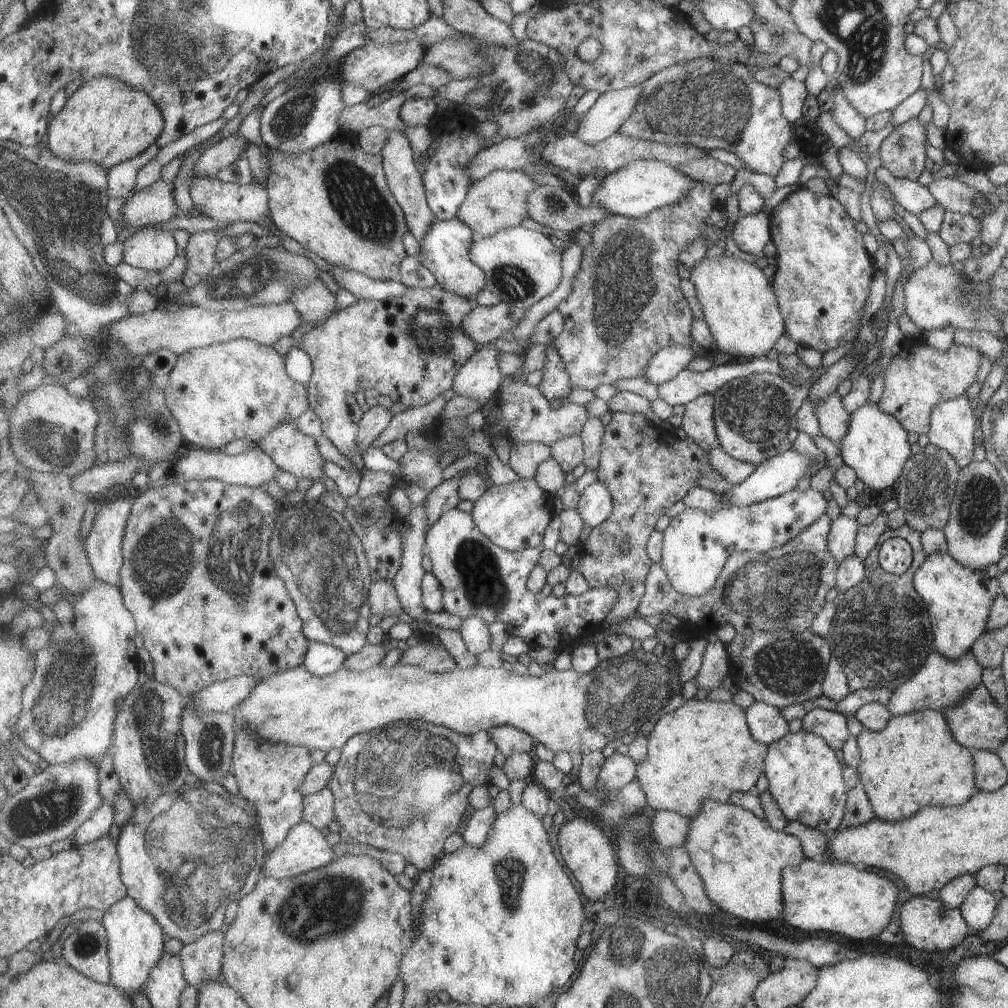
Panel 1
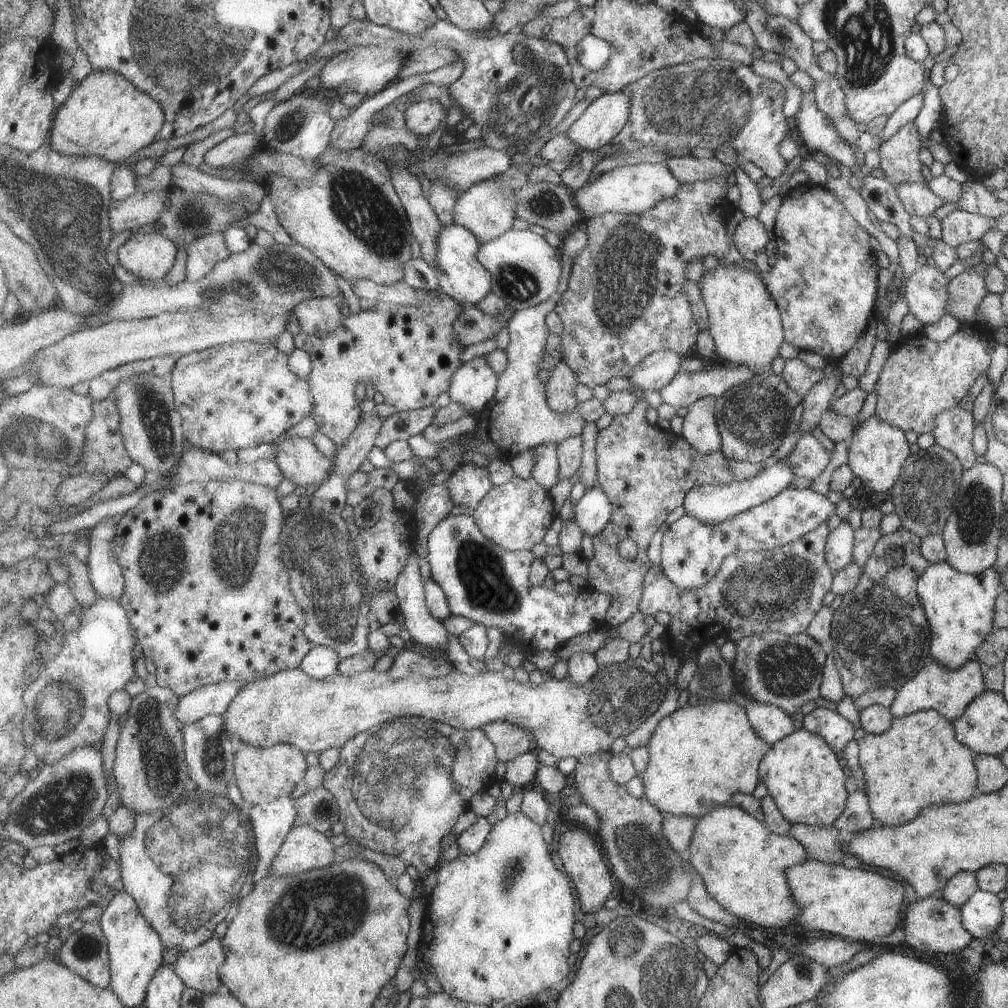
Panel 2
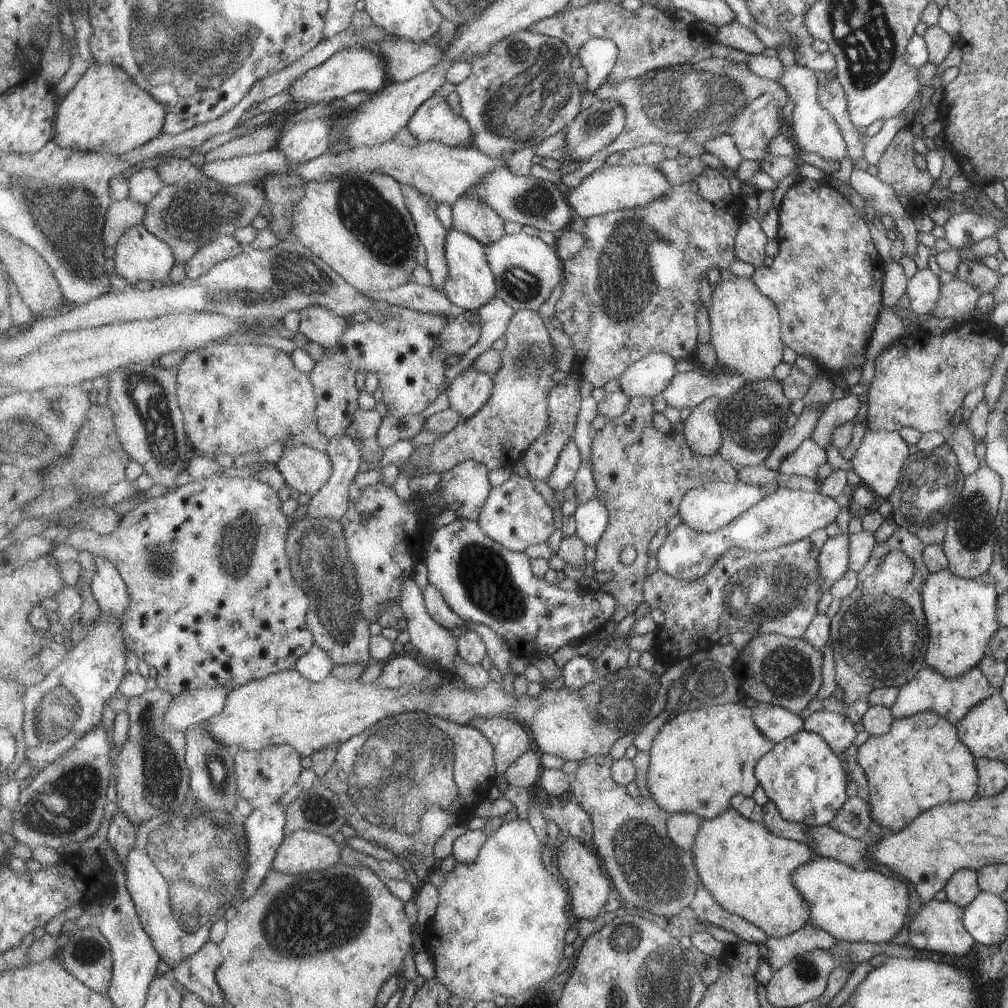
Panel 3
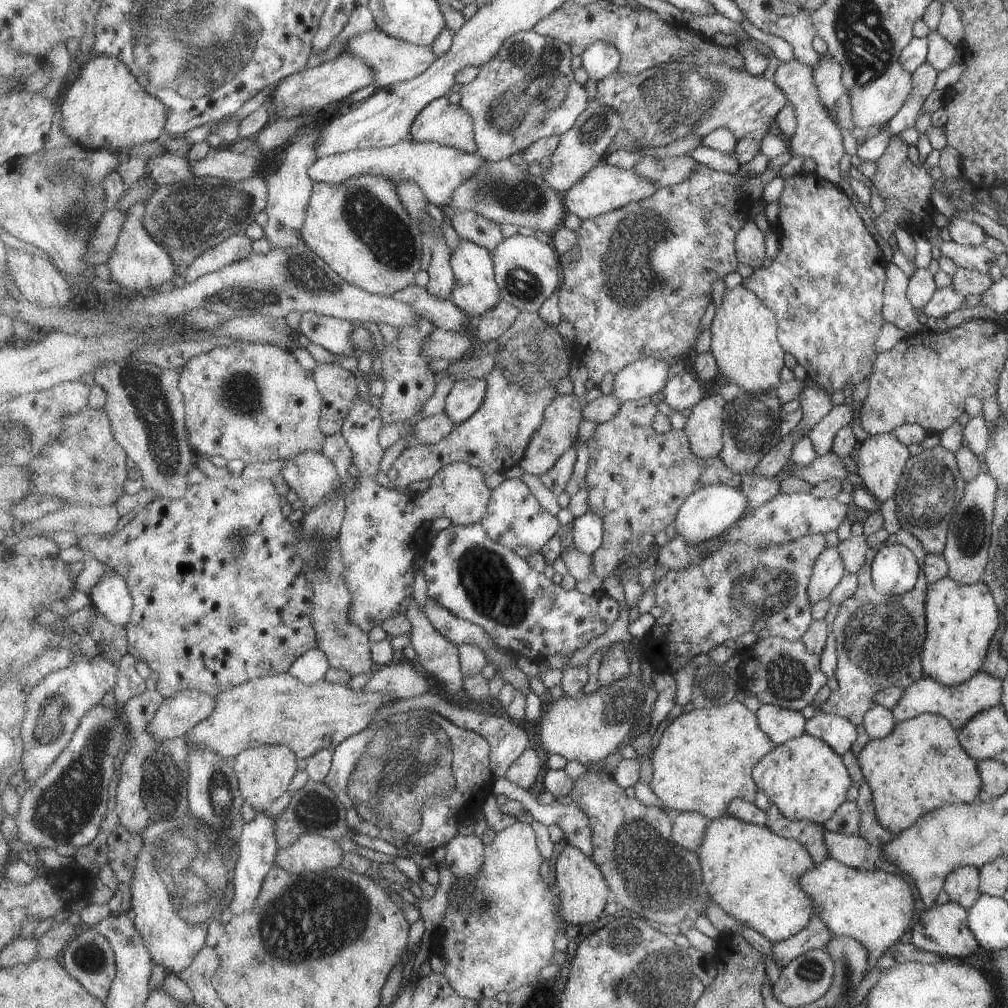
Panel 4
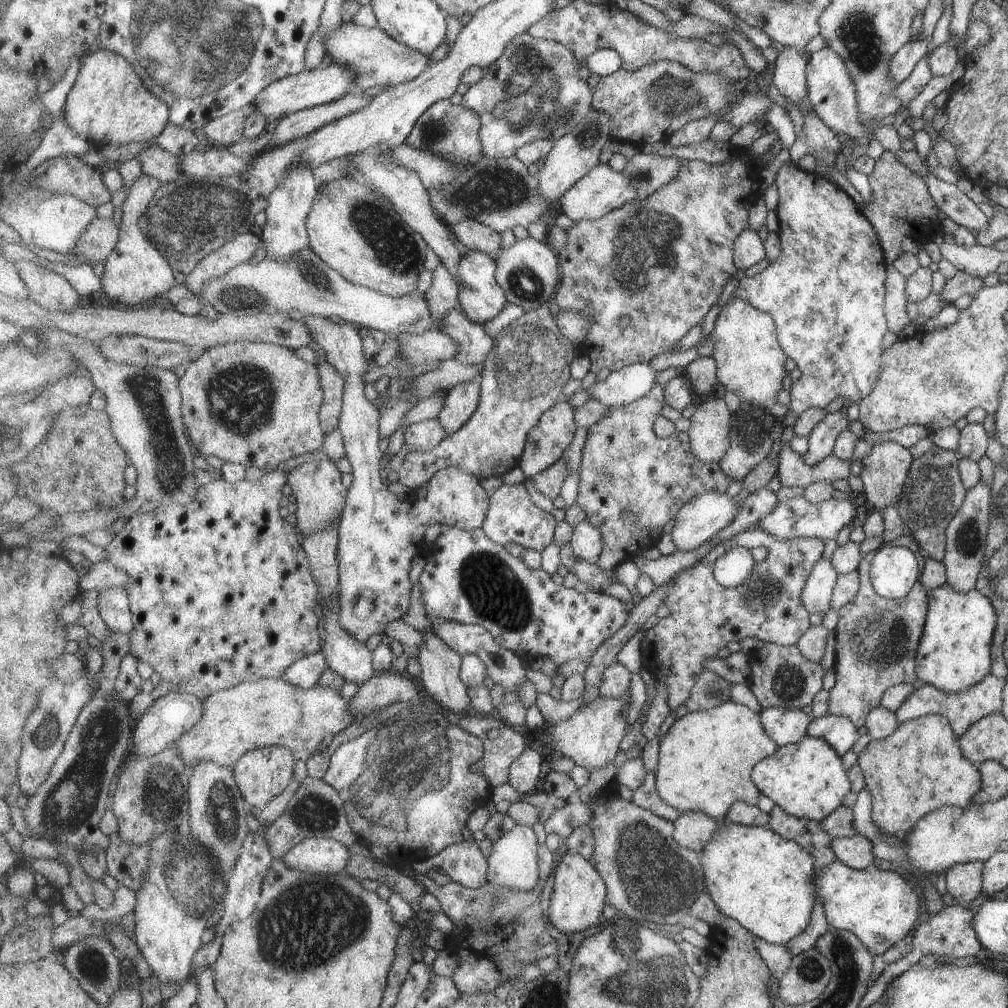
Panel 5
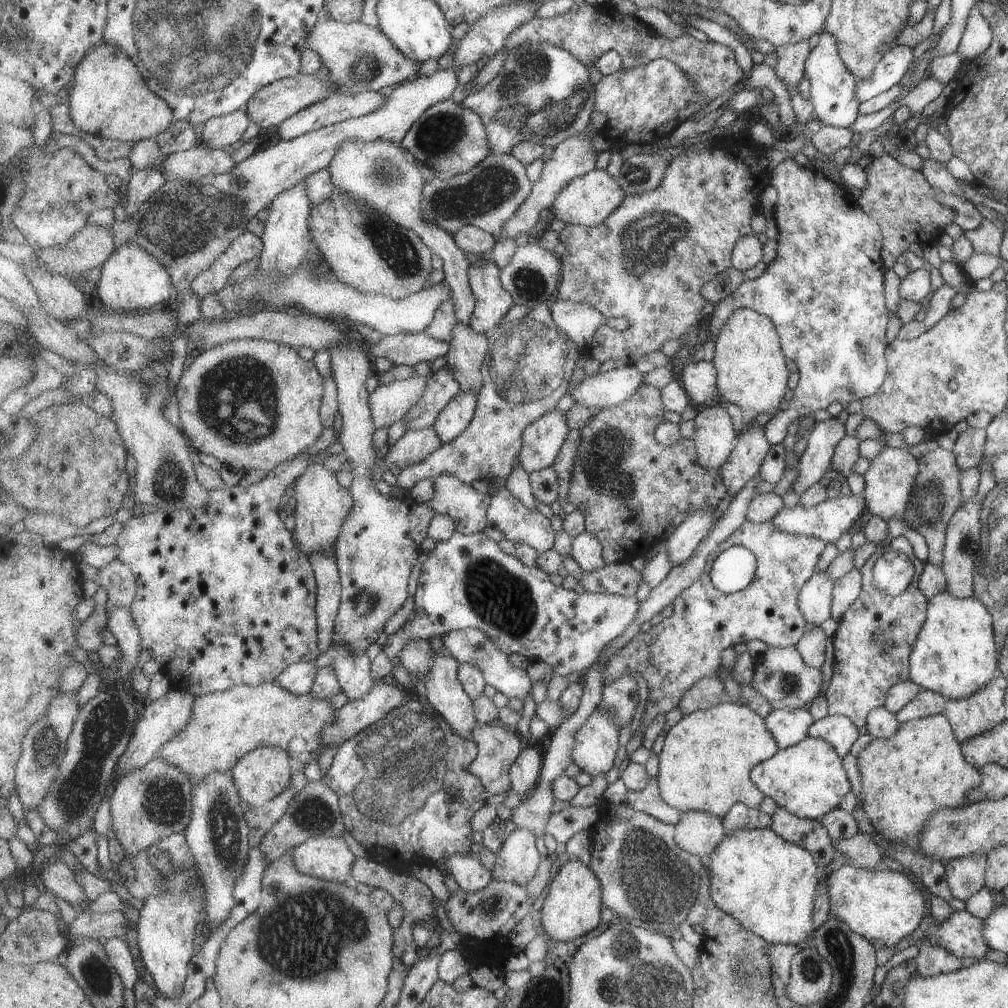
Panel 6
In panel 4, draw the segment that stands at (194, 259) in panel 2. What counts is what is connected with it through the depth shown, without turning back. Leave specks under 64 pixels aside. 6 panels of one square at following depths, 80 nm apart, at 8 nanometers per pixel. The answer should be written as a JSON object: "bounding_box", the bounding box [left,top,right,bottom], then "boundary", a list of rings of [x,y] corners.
{"bounding_box":[184,233,253,282],"boundary":[[[245,233],[235,234],[234,236],[225,238],[221,244],[217,244],[217,247],[210,248],[209,251],[203,252],[203,254],[189,266],[184,276],[185,281],[196,282],[199,278],[207,274],[225,268],[227,264],[248,258],[253,254],[251,242],[251,238],[247,238]]]}

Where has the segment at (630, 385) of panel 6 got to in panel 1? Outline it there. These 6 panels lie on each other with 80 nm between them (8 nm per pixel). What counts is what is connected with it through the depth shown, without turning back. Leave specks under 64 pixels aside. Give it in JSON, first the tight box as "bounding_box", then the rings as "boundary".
{"bounding_box":[644,345,697,386],"boundary":[[[671,345],[657,352],[650,360],[646,368],[644,377],[647,381],[656,386],[668,383],[677,378],[681,372],[685,372],[687,364],[695,358],[697,354],[693,352],[692,347],[681,345]]]}

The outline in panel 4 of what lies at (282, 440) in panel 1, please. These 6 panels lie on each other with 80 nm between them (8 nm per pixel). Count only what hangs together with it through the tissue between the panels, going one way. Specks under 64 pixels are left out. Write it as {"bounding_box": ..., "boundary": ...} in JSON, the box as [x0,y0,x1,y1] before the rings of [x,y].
{"bounding_box":[281,452,339,516],"boundary":[[[301,452],[284,461],[281,475],[304,501],[304,516],[313,512],[339,486],[339,474],[333,460],[322,452]]]}

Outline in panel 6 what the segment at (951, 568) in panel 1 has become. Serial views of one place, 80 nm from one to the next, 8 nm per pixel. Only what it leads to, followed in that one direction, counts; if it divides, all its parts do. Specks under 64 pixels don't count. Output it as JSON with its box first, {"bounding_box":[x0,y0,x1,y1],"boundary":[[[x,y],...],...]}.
{"bounding_box":[909,590,999,699],"boundary":[[[943,590],[928,598],[924,626],[909,656],[910,682],[951,699],[967,698],[981,691],[999,668],[992,624],[992,614],[976,597],[956,598]]]}

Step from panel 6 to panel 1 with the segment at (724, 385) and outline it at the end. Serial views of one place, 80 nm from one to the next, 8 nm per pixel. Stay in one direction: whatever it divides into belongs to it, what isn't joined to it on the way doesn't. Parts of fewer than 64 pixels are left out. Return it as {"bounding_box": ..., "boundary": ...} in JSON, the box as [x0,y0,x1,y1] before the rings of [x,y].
{"bounding_box":[689,254,785,360],"boundary":[[[723,254],[712,260],[705,257],[689,279],[696,287],[704,319],[710,326],[719,350],[747,360],[765,358],[775,340],[785,332],[784,317],[780,315],[776,296],[771,292],[772,284],[754,263]]]}

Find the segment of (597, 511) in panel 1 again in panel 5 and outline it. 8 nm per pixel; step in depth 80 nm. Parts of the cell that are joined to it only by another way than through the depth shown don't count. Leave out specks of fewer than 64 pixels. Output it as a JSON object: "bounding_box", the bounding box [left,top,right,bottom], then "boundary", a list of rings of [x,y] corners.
{"bounding_box":[570,518,603,564],"boundary":[[[587,518],[575,526],[570,544],[576,557],[596,564],[603,551],[603,532]]]}

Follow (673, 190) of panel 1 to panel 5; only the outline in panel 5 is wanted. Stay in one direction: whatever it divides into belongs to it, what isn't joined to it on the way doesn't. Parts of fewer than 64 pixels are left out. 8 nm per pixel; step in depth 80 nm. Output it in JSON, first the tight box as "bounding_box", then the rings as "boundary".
{"bounding_box":[560,163,639,223],"boundary":[[[606,163],[595,166],[595,169],[581,178],[560,201],[563,214],[577,223],[583,220],[601,219],[609,212],[623,207],[625,204],[639,198],[639,196],[639,190],[629,184],[629,180],[627,180],[623,171],[617,172]]]}

